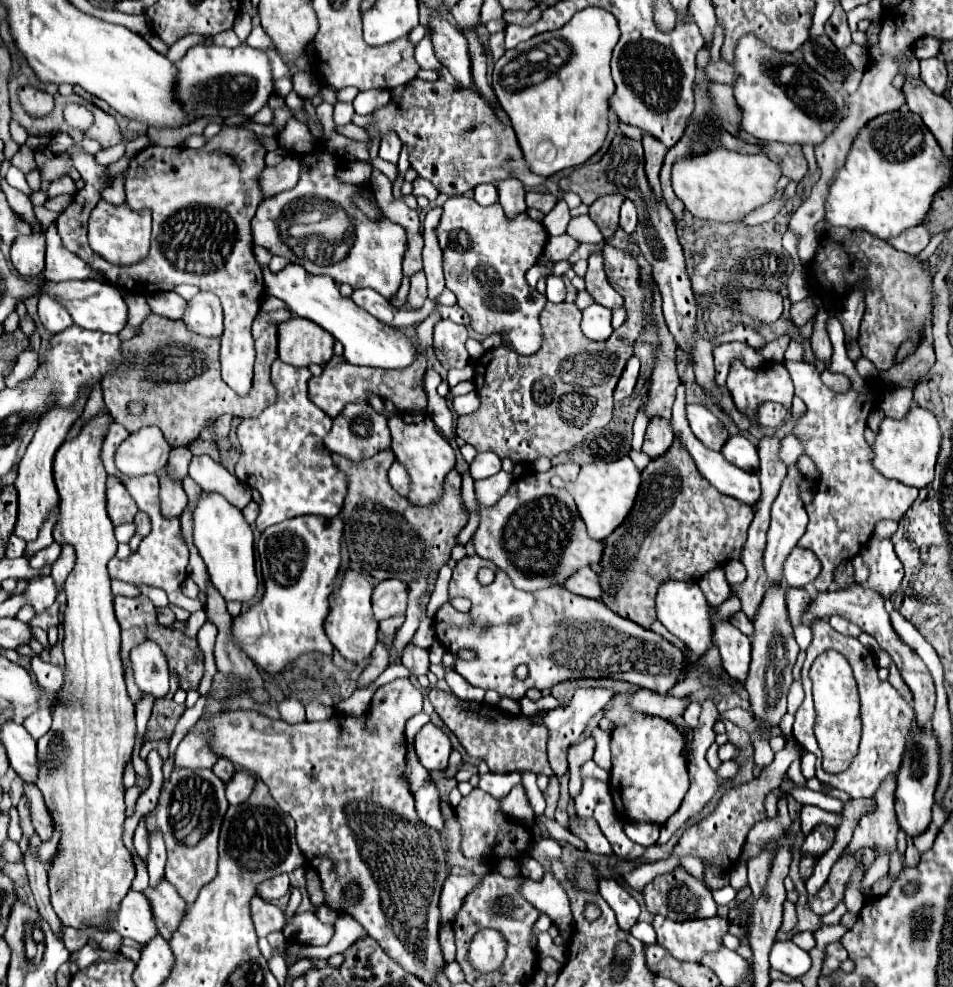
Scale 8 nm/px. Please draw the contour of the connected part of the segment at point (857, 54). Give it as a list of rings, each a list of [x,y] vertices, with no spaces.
[[[852,44],[850,48],[846,48],[846,58],[848,62],[854,66],[854,70],[864,70],[866,68],[866,60],[868,60],[868,50],[858,46],[858,44]]]

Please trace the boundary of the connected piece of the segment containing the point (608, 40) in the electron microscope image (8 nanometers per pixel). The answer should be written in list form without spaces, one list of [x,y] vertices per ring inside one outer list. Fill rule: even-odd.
[[[604,8],[576,12],[562,30],[542,32],[506,50],[492,72],[492,90],[500,106],[510,116],[518,144],[528,168],[538,176],[552,176],[564,168],[586,162],[604,142],[608,132],[608,96],[614,92],[610,76],[610,56],[620,38],[616,18]]]

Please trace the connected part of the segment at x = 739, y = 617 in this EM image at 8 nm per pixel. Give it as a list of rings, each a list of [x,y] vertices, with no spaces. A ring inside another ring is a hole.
[[[736,612],[736,614],[730,618],[730,622],[732,622],[732,624],[734,624],[742,634],[752,636],[752,622],[746,618],[744,612]]]

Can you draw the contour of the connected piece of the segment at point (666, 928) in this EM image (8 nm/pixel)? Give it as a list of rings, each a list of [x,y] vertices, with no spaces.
[[[654,916],[652,922],[658,934],[658,944],[680,962],[698,962],[704,954],[718,950],[722,946],[722,934],[726,934],[728,924],[728,920],[718,916],[684,922]]]

